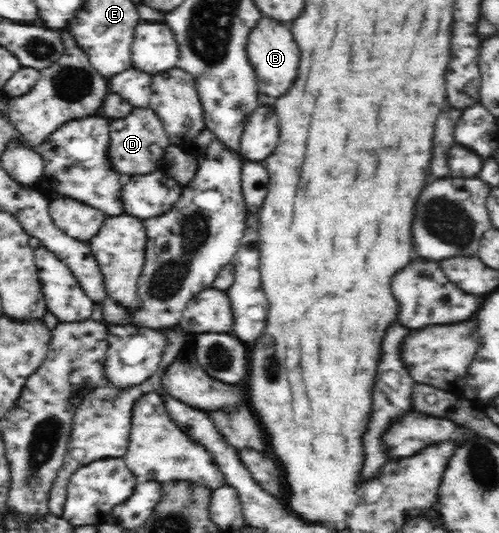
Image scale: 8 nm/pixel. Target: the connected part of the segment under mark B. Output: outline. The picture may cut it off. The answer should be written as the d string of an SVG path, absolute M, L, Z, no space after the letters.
M261 18L256 23L257 26L252 28L245 48L245 51L248 52L249 63L257 73L260 92L267 94L267 96L281 96L291 88L291 84L297 78L297 68L299 68L297 44L295 44L289 28L279 24L277 20Z

